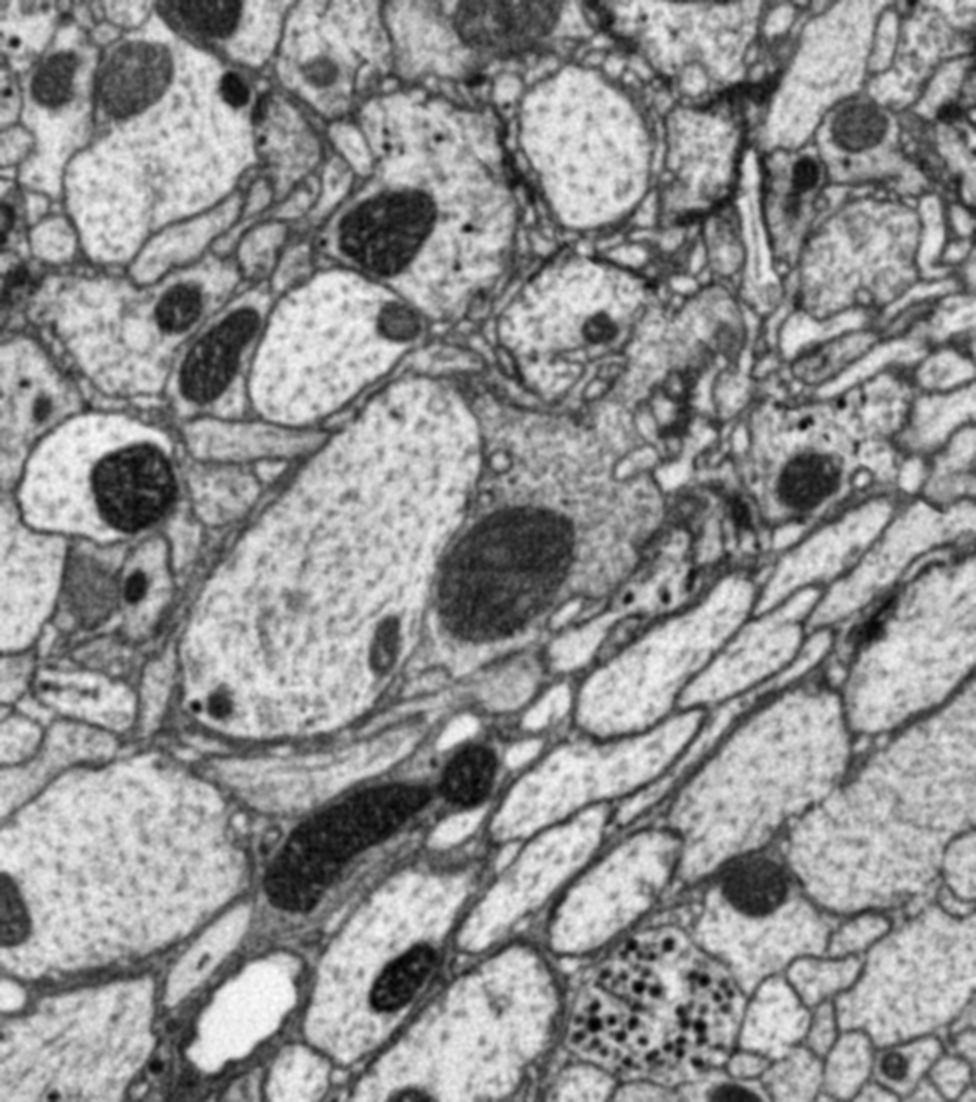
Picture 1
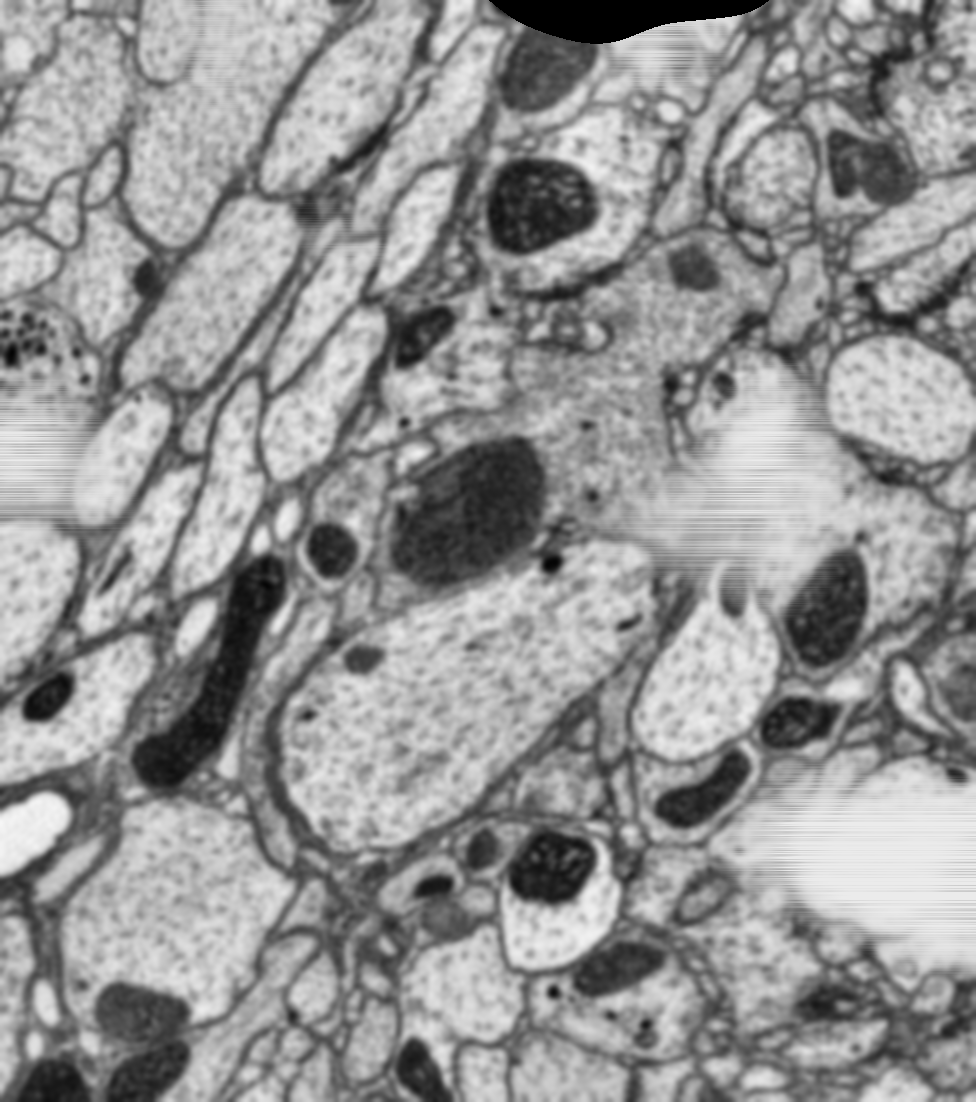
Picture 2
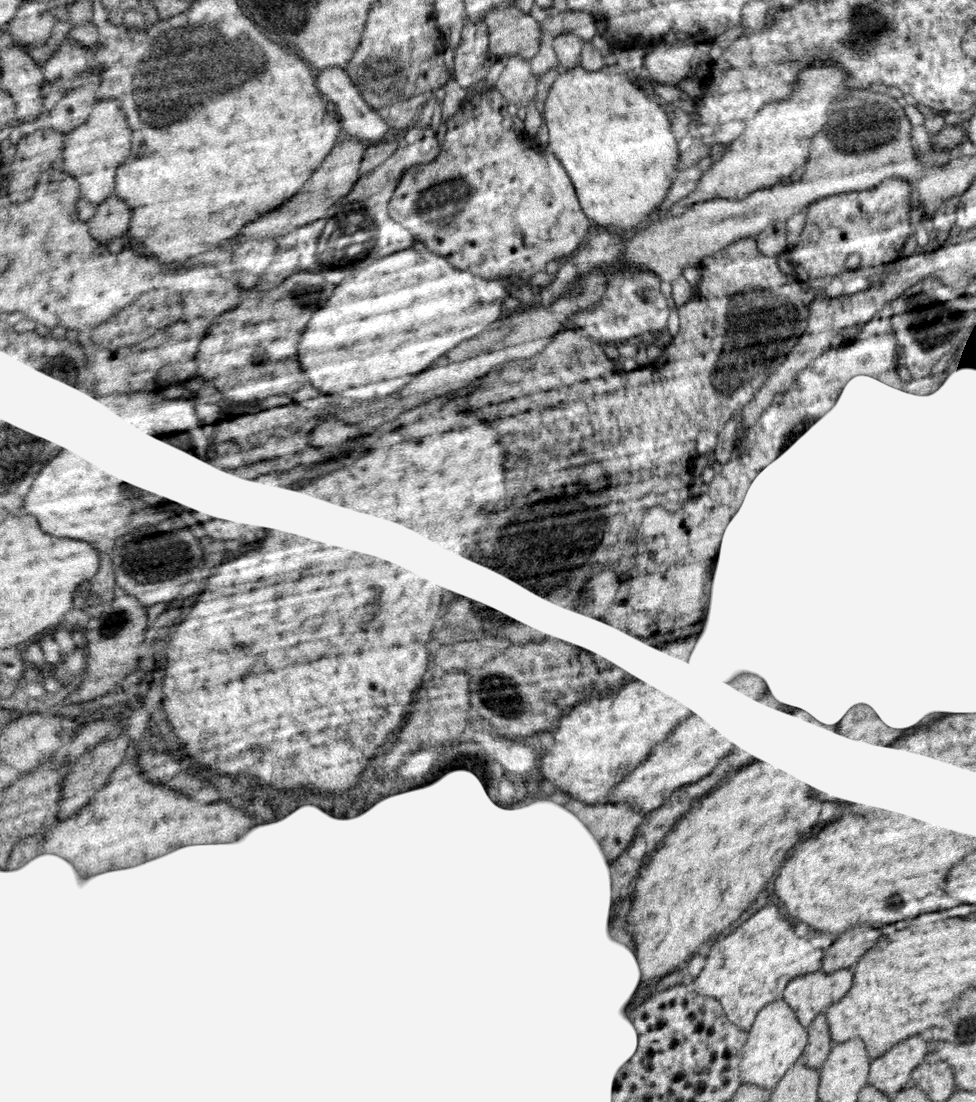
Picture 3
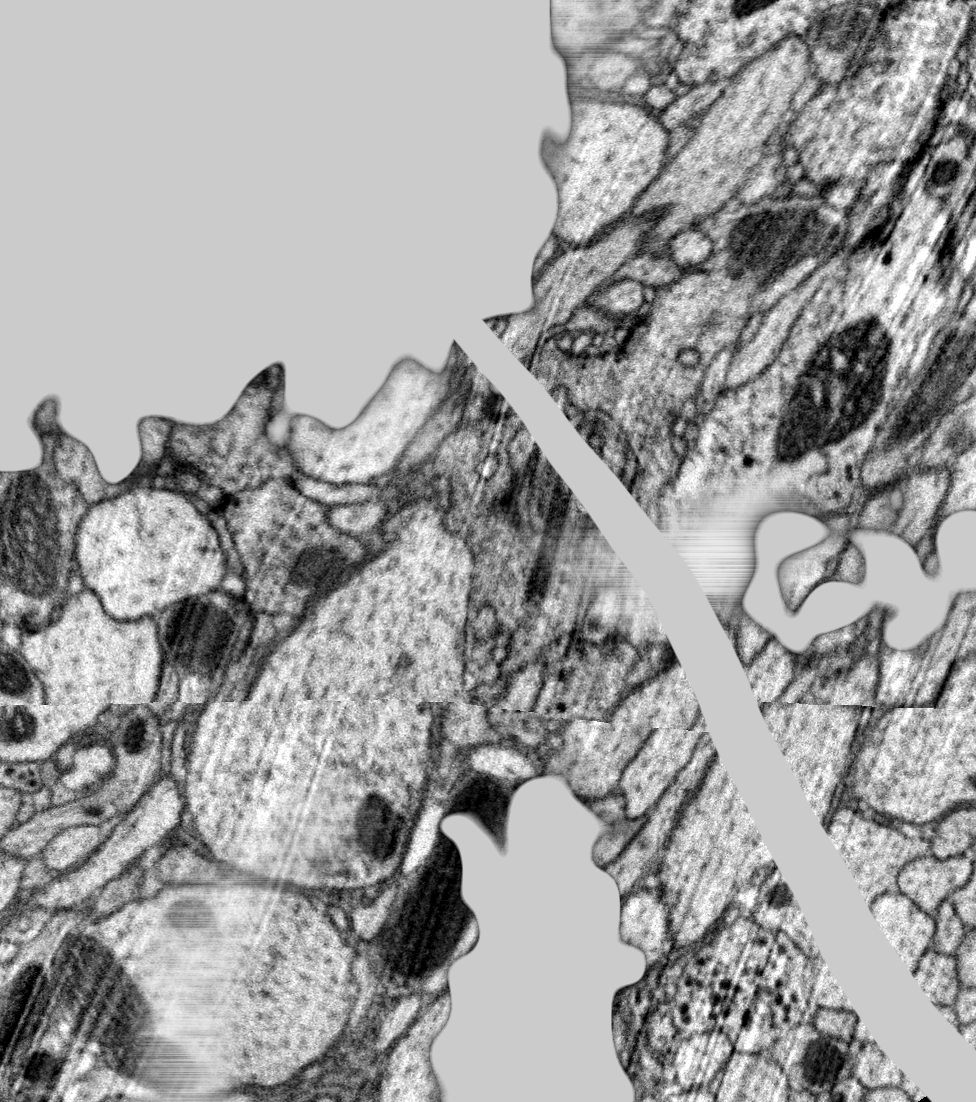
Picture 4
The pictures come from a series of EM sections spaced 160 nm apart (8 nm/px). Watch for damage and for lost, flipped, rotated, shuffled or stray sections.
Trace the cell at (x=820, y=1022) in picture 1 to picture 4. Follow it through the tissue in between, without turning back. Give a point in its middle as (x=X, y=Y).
(x=949, y=929)

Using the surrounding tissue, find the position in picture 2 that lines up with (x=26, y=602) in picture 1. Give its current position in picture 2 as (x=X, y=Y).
(x=442, y=986)

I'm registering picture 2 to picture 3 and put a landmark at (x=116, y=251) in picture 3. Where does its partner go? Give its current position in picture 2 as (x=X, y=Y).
(x=801, y=916)

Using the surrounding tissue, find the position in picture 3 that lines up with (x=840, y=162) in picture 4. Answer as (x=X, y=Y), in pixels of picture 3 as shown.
(x=829, y=257)

